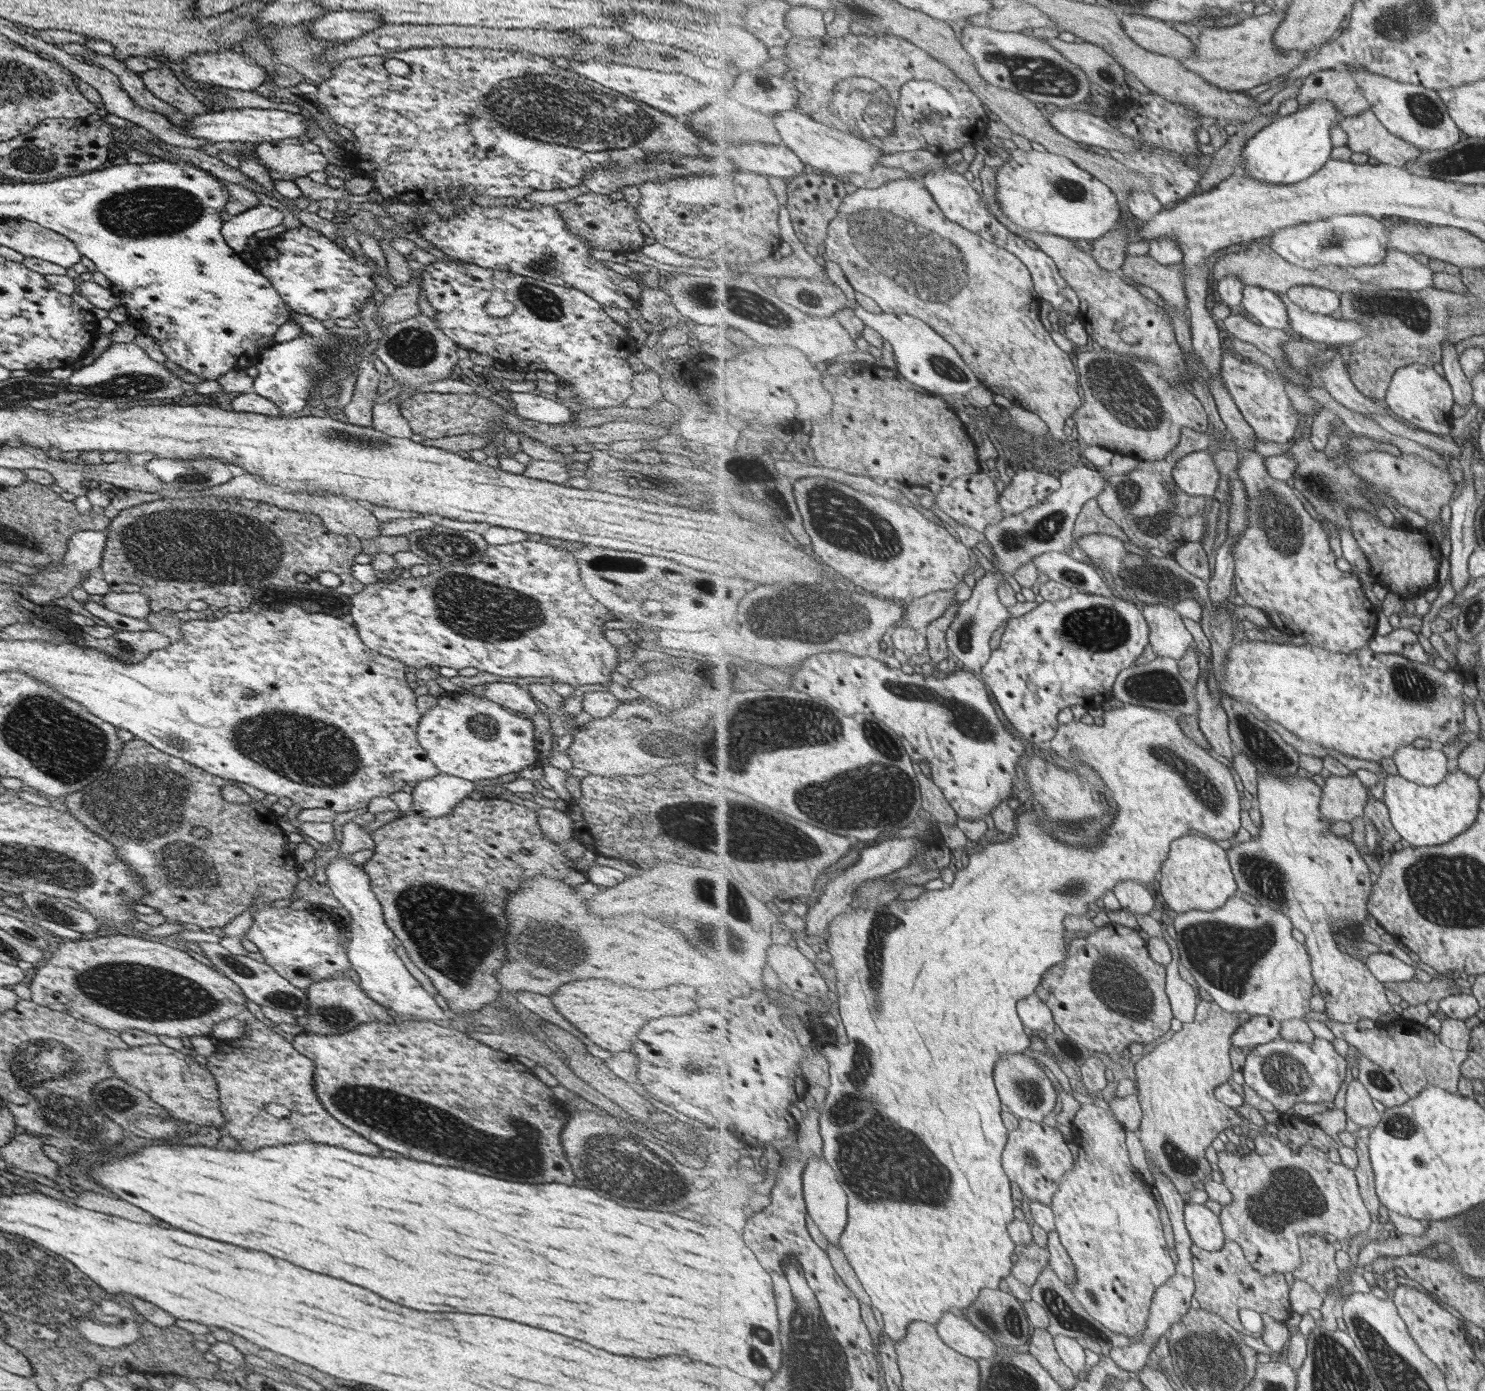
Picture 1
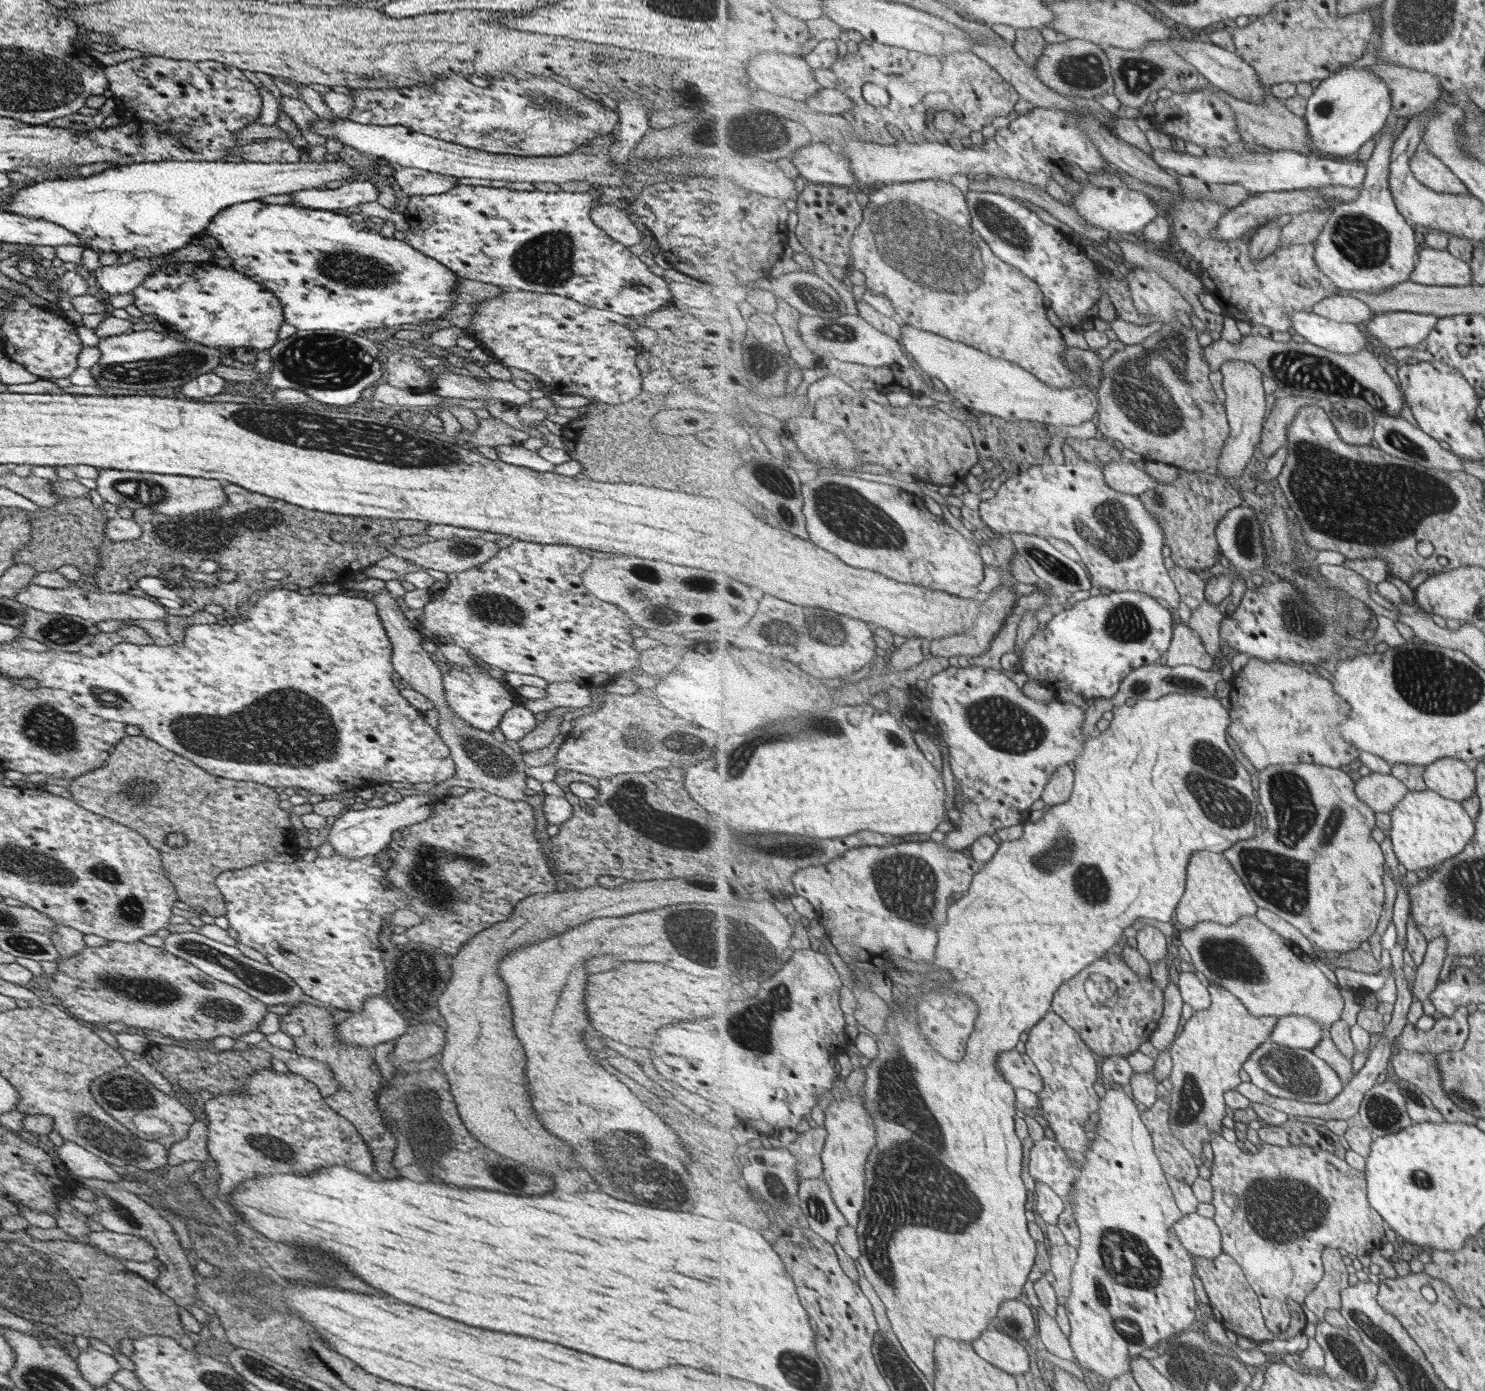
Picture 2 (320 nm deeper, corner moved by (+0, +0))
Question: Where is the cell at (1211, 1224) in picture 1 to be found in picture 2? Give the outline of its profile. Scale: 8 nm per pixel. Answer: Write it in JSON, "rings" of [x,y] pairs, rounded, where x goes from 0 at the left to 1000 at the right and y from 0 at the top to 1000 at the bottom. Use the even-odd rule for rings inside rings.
{"rings":[[[799,873],[798,876],[791,880],[795,892],[805,904],[819,905],[822,899],[822,884],[818,877],[809,873]]]}

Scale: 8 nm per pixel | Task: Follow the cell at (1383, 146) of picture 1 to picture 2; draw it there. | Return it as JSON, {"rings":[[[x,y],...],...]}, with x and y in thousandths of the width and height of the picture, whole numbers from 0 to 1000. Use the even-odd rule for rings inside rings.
{"rings":[[[959,106],[951,112],[949,120],[952,126],[966,138],[989,139],[989,134],[969,113]]]}

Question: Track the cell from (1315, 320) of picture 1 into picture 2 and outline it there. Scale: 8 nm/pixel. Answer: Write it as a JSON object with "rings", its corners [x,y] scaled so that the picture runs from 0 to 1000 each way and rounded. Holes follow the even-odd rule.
{"rings":[[[952,224],[927,225],[924,230],[918,234],[923,242],[922,244],[926,247],[927,250],[928,249],[934,249],[934,250],[938,252],[957,247],[965,239],[969,229],[970,228],[966,226],[959,226]]]}

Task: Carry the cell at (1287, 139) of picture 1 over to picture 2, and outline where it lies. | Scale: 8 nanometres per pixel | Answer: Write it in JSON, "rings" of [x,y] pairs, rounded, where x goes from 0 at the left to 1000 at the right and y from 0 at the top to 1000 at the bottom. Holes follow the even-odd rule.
{"rings":[[[905,47],[894,57],[890,58],[881,70],[880,82],[884,98],[883,108],[889,114],[908,114],[919,102],[929,98],[937,84],[938,70],[936,62],[922,48]]]}

